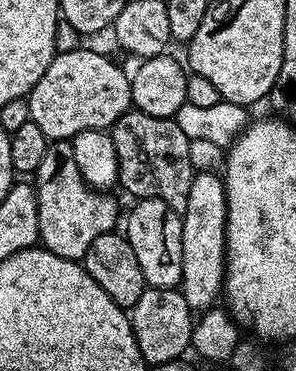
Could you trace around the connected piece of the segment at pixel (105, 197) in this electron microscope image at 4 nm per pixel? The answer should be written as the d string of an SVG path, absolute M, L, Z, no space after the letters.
M55 140L41 160L41 168L33 175L33 185L37 192L37 212L39 213L39 241L42 249L62 258L82 260L89 244L97 236L110 234L116 229L119 206L110 193L95 190L81 176L77 160L73 160L70 141Z

